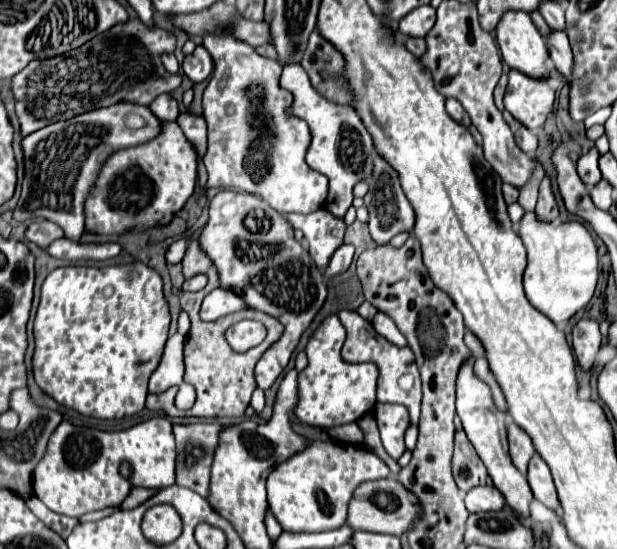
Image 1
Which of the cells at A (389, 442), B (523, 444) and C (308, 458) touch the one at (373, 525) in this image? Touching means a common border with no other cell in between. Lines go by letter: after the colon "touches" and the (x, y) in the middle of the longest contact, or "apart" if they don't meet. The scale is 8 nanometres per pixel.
A: apart
B: apart
C: touches (354, 490)

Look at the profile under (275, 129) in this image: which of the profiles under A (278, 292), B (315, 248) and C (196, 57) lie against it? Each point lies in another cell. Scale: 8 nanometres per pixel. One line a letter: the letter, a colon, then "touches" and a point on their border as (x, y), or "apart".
A: touches (244, 192)
B: touches (304, 213)
C: touches (210, 56)

